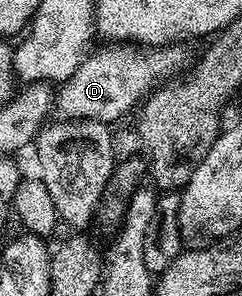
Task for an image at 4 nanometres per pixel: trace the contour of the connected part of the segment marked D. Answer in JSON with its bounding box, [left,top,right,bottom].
[53,41,191,126]

